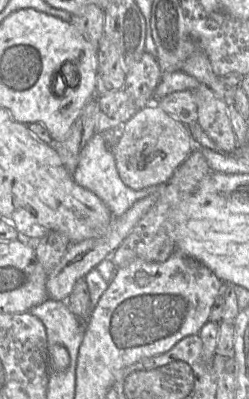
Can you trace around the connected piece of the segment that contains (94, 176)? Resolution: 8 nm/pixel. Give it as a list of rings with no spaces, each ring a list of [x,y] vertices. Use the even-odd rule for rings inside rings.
[[[95,133],[83,148],[72,178],[78,185],[96,194],[107,205],[113,217],[123,215],[138,200],[161,188],[161,186],[149,186],[141,190],[133,190],[126,186],[119,176],[115,157],[111,148],[106,144],[105,136],[102,133]]]

